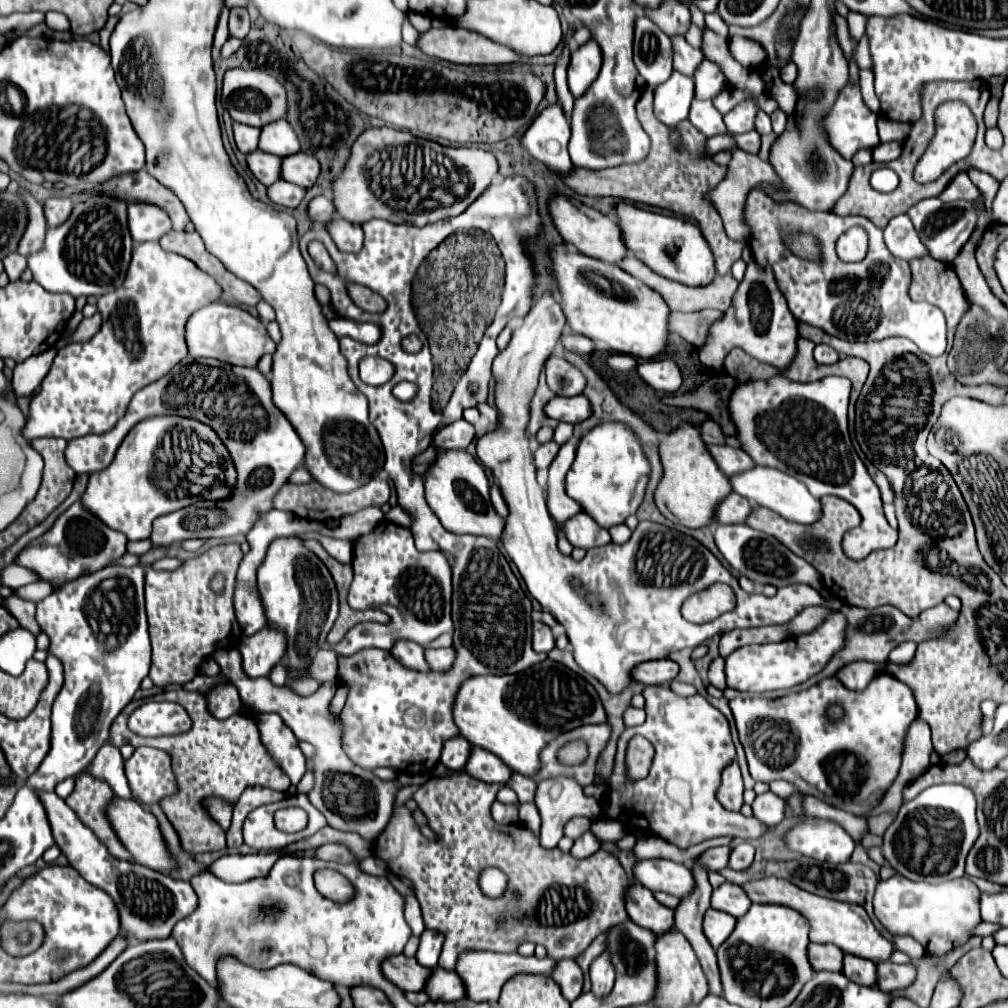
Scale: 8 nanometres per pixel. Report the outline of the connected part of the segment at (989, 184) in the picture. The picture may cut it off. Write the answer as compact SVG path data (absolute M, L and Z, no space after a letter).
M972 169L972 171L968 171L968 175L970 175L970 179L974 181L974 185L984 193L985 196L985 205L988 208L990 213L990 223L994 222L992 217L992 202L996 196L996 191L998 191L998 185L1000 185L1000 181L996 179L996 177L992 177L990 173L984 173L984 171L978 171L978 169Z

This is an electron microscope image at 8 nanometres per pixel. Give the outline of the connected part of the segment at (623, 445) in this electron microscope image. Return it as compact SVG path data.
M606 421L606 423L596 425L594 429L590 429L580 439L578 449L576 449L576 459L570 467L570 471L566 473L566 493L582 505L584 513L594 515L594 519L596 519L596 523L600 523L600 527L610 529L612 525L624 523L626 517L630 517L638 511L640 503L644 501L648 481L650 481L650 461L642 449L638 435L632 431L632 427L628 423Z

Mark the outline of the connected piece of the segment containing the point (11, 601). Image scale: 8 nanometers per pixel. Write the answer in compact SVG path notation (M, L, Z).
M12 591L12 595L8 597L8 611L18 619L18 623L24 627L24 629L28 629L30 633L38 633L40 631L40 627L36 627L36 619L34 619L34 611L36 611L36 607L34 607L34 603L32 601L26 601L26 599L22 599L22 597L18 597L16 595L16 591Z

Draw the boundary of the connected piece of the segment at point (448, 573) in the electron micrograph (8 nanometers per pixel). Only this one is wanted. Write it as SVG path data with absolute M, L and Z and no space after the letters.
M382 521L376 529L360 535L354 545L354 581L348 593L348 603L354 609L382 609L392 615L388 625L374 629L358 629L356 639L348 639L332 649L340 655L354 655L362 649L386 649L390 651L396 641L406 639L426 647L442 633L452 631L450 603L452 603L452 567L440 551L418 551L410 529L396 523Z

